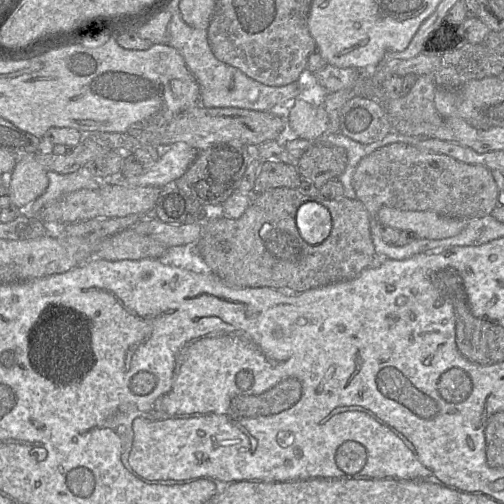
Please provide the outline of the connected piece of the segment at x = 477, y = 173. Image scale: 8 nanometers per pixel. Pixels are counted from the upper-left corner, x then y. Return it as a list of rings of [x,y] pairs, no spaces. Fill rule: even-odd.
[[[406,143],[383,146],[362,158],[354,172],[352,184],[356,199],[367,207],[370,217],[374,218],[377,218],[377,212],[381,207],[390,207],[400,210],[431,211],[447,217],[473,220],[491,215],[499,197],[498,186],[488,168],[464,163],[445,154],[422,151]]]

